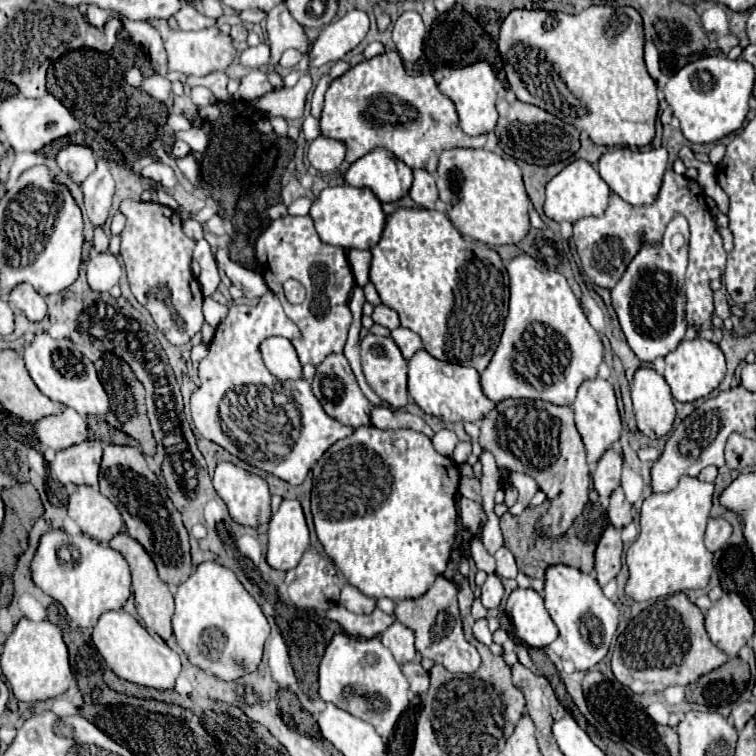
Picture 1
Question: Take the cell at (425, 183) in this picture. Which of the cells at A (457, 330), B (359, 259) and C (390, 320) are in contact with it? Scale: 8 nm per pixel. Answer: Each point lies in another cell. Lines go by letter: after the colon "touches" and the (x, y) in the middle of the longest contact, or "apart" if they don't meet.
A: touches (425, 207)
B: apart
C: apart

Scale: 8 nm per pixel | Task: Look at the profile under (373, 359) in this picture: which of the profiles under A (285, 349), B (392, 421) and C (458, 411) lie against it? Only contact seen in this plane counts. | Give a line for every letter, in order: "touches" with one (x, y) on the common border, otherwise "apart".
A: apart
B: touches (393, 408)
C: touches (406, 381)

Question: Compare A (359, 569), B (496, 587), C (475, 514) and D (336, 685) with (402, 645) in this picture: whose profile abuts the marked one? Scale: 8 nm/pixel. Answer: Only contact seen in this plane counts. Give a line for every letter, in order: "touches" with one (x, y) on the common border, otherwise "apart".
A: apart
B: apart
C: apart
D: touches (390, 651)

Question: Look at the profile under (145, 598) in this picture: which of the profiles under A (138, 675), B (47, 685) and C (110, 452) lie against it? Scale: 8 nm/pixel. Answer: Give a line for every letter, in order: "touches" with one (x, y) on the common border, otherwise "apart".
A: touches (149, 630)
B: apart
C: touches (149, 556)

